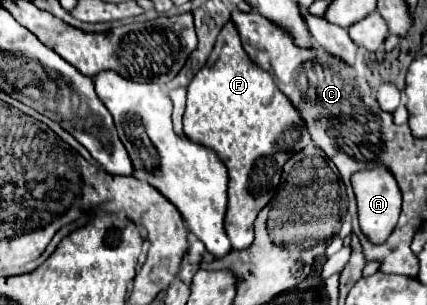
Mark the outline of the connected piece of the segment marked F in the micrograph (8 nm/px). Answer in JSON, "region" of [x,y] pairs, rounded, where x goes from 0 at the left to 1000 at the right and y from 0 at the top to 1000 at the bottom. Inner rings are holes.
{"region":[[[534,72],[506,131],[506,151],[487,190],[487,203],[468,223],[468,236],[454,249],[454,262],[440,275],[440,328],[436,328],[436,367],[431,367],[431,433],[454,472],[473,472],[511,505],[511,518],[534,551],[534,689],[525,721],[525,754],[539,780],[539,800],[548,820],[571,820],[595,787],[595,721],[604,695],[637,656],[651,603],[665,531],[698,492],[707,492],[717,472],[726,472],[726,446],[712,420],[712,400],[703,400],[703,380],[693,354],[684,354],[679,328],[656,308],[646,275],[637,269],[637,249],[609,223],[600,223],[590,203],[581,203],[581,184],[562,144],[562,125],[553,118],[553,92],[543,72]]]}

